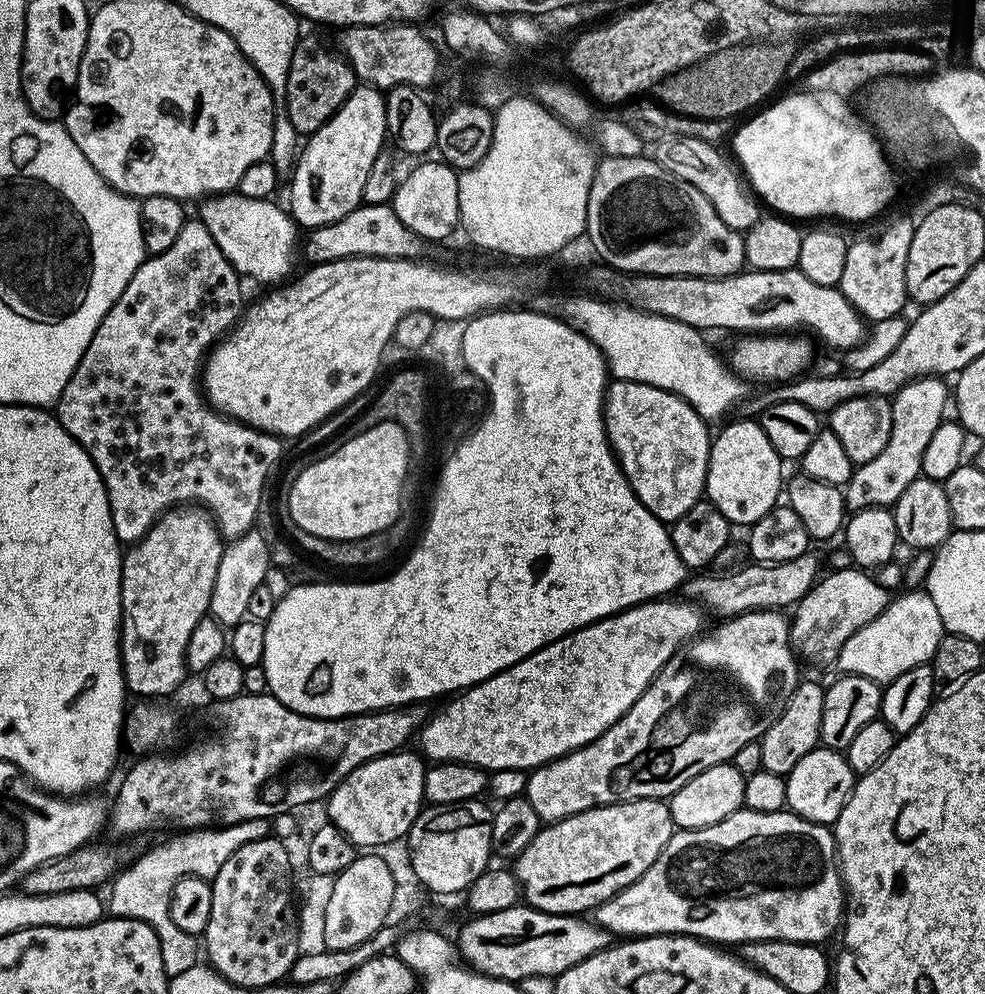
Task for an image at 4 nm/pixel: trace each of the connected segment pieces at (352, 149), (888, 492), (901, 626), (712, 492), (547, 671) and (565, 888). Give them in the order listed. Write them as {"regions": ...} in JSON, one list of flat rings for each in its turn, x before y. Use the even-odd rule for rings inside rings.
{"regions":[[[358,86,346,98,346,102,342,102,342,106,336,111,331,118,319,128,317,132,311,133,307,137,308,140,304,144,304,149,300,152,300,157,296,160,296,169,292,172,292,185,288,188,288,204,290,215,301,229,311,230,318,226,326,226,330,222,338,222,338,218,346,218,346,214,350,214,350,210,359,208,364,195,362,194,362,186,366,186,366,178,370,174,370,166,374,166,374,162,380,157,380,153,385,151,386,137,388,136,388,127,386,126,386,102,384,101,385,93,379,88,371,86]],[[921,376,918,380,911,380,902,390,898,390,891,397,892,429,890,442,882,449,878,458,870,458,870,462,859,465,853,471,848,483,843,485,844,503,849,509,857,508,886,508,895,505,902,490,910,486,916,477,921,475,920,459,927,443,938,430,940,424,945,423,944,407,950,404,950,388,943,379,935,376]],[[908,590,906,594,891,599,878,617,858,630,842,646,835,667,849,676,870,678,886,686,914,666,929,663,937,652,938,642,946,634,941,614,927,591]],[[739,418,733,424,728,424,720,433,715,433,708,450,708,477,704,483,707,499,711,500,712,505,728,519,733,526,751,526,762,518,771,508,777,507,779,498,782,496,782,480,780,484,780,467,782,461,780,455,770,446,770,438,762,430,762,426,755,419]],[[676,598,645,600,642,604,635,604,633,608,626,609,625,612,615,612,612,616,602,618,598,622,579,628,577,632,571,632,554,642,550,642,545,648,538,649,537,652,530,654,522,662,518,662,514,666,510,666,506,670,486,678,481,684,475,684,472,688,463,689,455,698,449,699,447,701,449,704,437,716,435,713,428,723,420,729,418,741,420,740,421,749,419,748,419,751,432,762,473,764,476,768,482,768,489,773,494,773,498,770,518,770,519,768,535,770,542,767,543,764,548,764,550,761,558,759,559,756,565,756,568,752,573,752,590,742,594,742,606,729,614,726,614,722,622,719,630,710,630,706,634,706,634,702,638,702,640,695,648,689,650,682,662,670,662,666,666,666,666,662,670,662,672,655,684,647,689,640,701,635,702,629,705,627,705,625,703,626,705,613,687,599,672,599]],[[624,800,620,804,604,804,582,814,545,823,534,842,514,860,523,899,539,912,553,912,559,916,584,914,587,908,594,910,603,900,630,887,656,861,658,854,662,854,673,831,672,815,664,800]]]}

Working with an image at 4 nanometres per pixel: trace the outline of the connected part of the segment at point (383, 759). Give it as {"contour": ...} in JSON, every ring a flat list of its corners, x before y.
{"contour":[[401,750,368,760,343,777,327,797,327,819,360,850,380,850,383,844,403,841,418,818,424,798,426,764,415,751]]}

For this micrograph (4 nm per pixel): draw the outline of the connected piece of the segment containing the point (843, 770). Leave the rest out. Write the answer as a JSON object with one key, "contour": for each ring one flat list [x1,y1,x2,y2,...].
{"contour":[[817,746,790,770,786,777,787,807,803,820,815,824,835,825,838,814,842,814,842,806,846,806,848,795,856,786,858,779,855,772,850,770,847,755,835,748]]}

